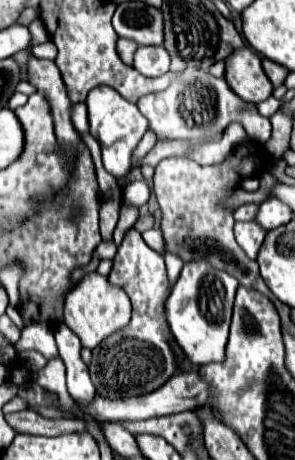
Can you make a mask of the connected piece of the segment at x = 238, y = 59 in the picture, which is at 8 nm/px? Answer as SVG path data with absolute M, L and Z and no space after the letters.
M240 48L226 58L226 78L228 84L236 88L236 94L252 104L270 98L274 90L262 68L262 58L250 48Z

